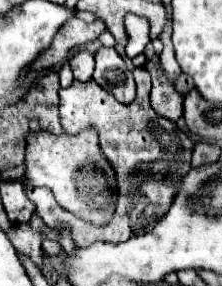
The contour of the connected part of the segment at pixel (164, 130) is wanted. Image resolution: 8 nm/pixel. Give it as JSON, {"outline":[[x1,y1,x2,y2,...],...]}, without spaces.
{"outline":[[137,67,133,71,137,89,137,97,131,105,119,103,111,93,103,91,93,79,91,81,73,81,67,89,59,91,59,113,61,125,65,133,79,135,87,127,93,127,99,135,99,147,105,159,111,163,117,177,117,209,113,219,97,227,75,215,63,211,51,191,45,187,25,187,25,195,35,203,37,215,51,225,53,229,71,229,73,247,89,247,91,243,121,243,131,235,149,231,153,223,157,223,169,209,171,199,175,195,175,181,181,175,191,171,191,149,193,141,169,119,157,115,150,104,151,75,145,67]]}

